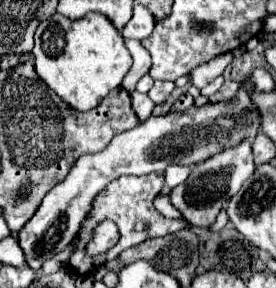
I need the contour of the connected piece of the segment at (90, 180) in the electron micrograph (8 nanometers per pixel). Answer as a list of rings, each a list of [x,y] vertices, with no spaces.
[[[238,90],[232,102],[204,104],[200,108],[192,106],[184,112],[168,112],[160,118],[150,116],[140,126],[114,136],[102,152],[80,156],[68,178],[64,178],[44,196],[36,214],[30,218],[24,230],[18,232],[18,242],[24,252],[26,264],[32,270],[38,270],[48,258],[54,258],[60,250],[64,250],[78,234],[86,214],[92,210],[96,194],[100,194],[118,176],[164,172],[170,164],[192,166],[208,160],[212,154],[218,154],[224,148],[236,146],[236,142],[242,142],[244,138],[254,140],[258,130],[260,114],[256,114],[256,106],[252,106],[248,94],[244,94],[244,90]]]

